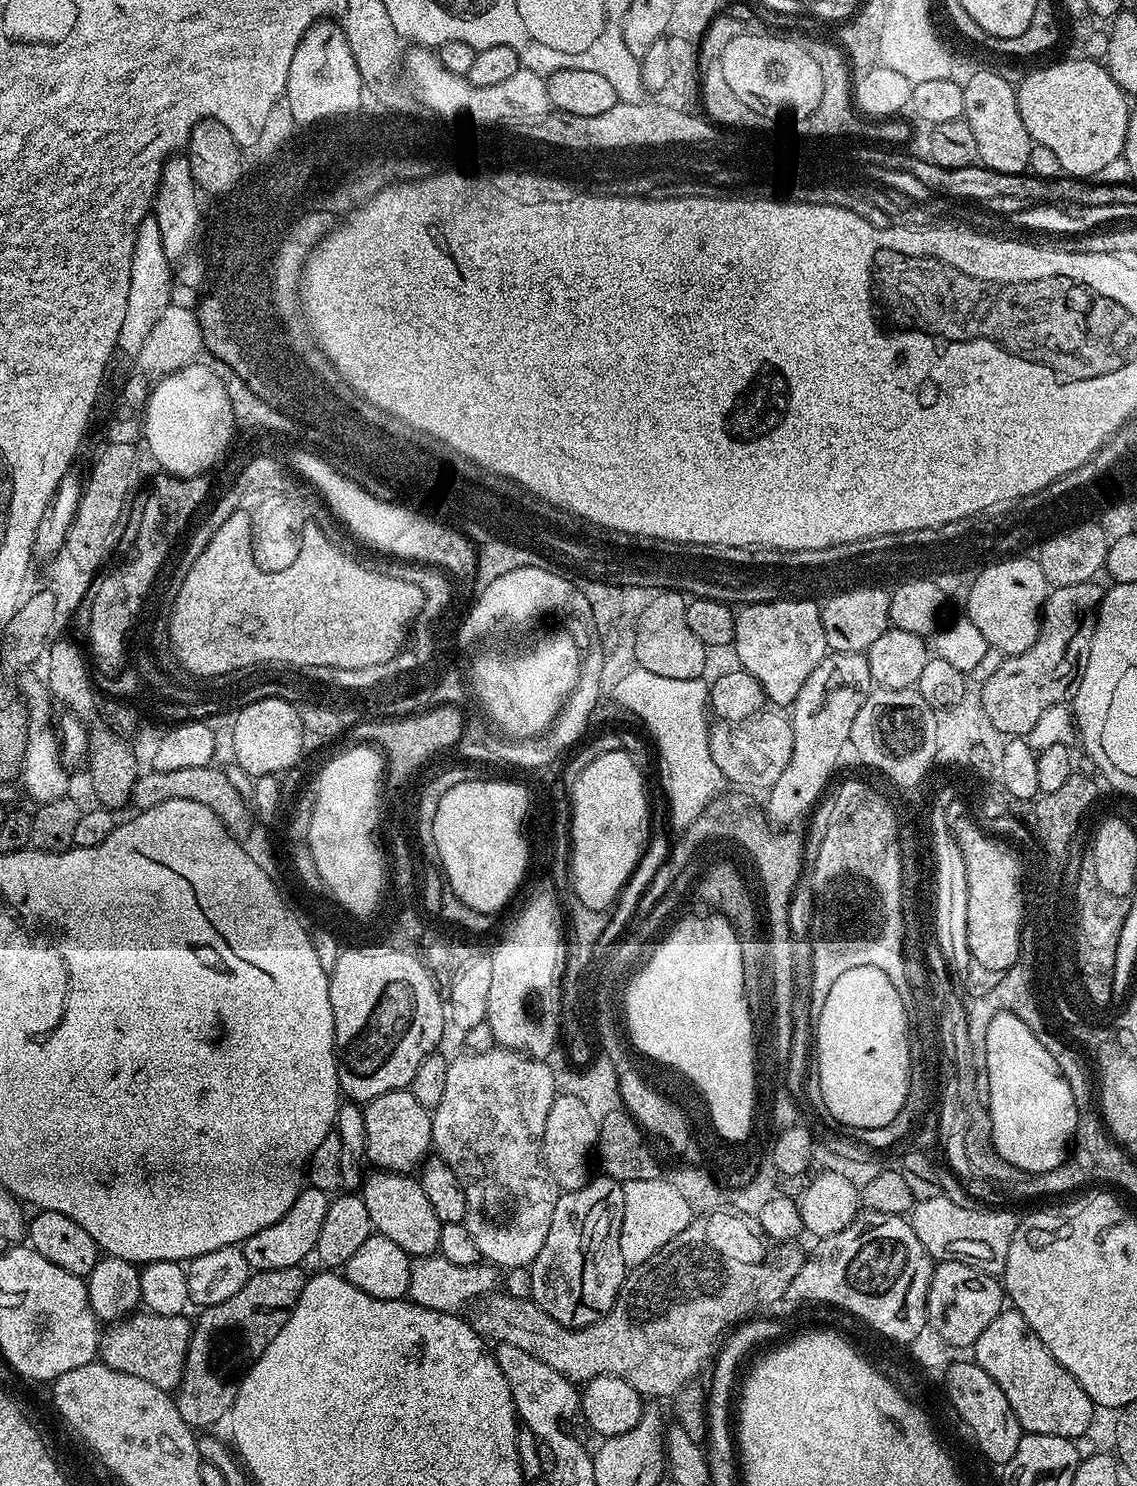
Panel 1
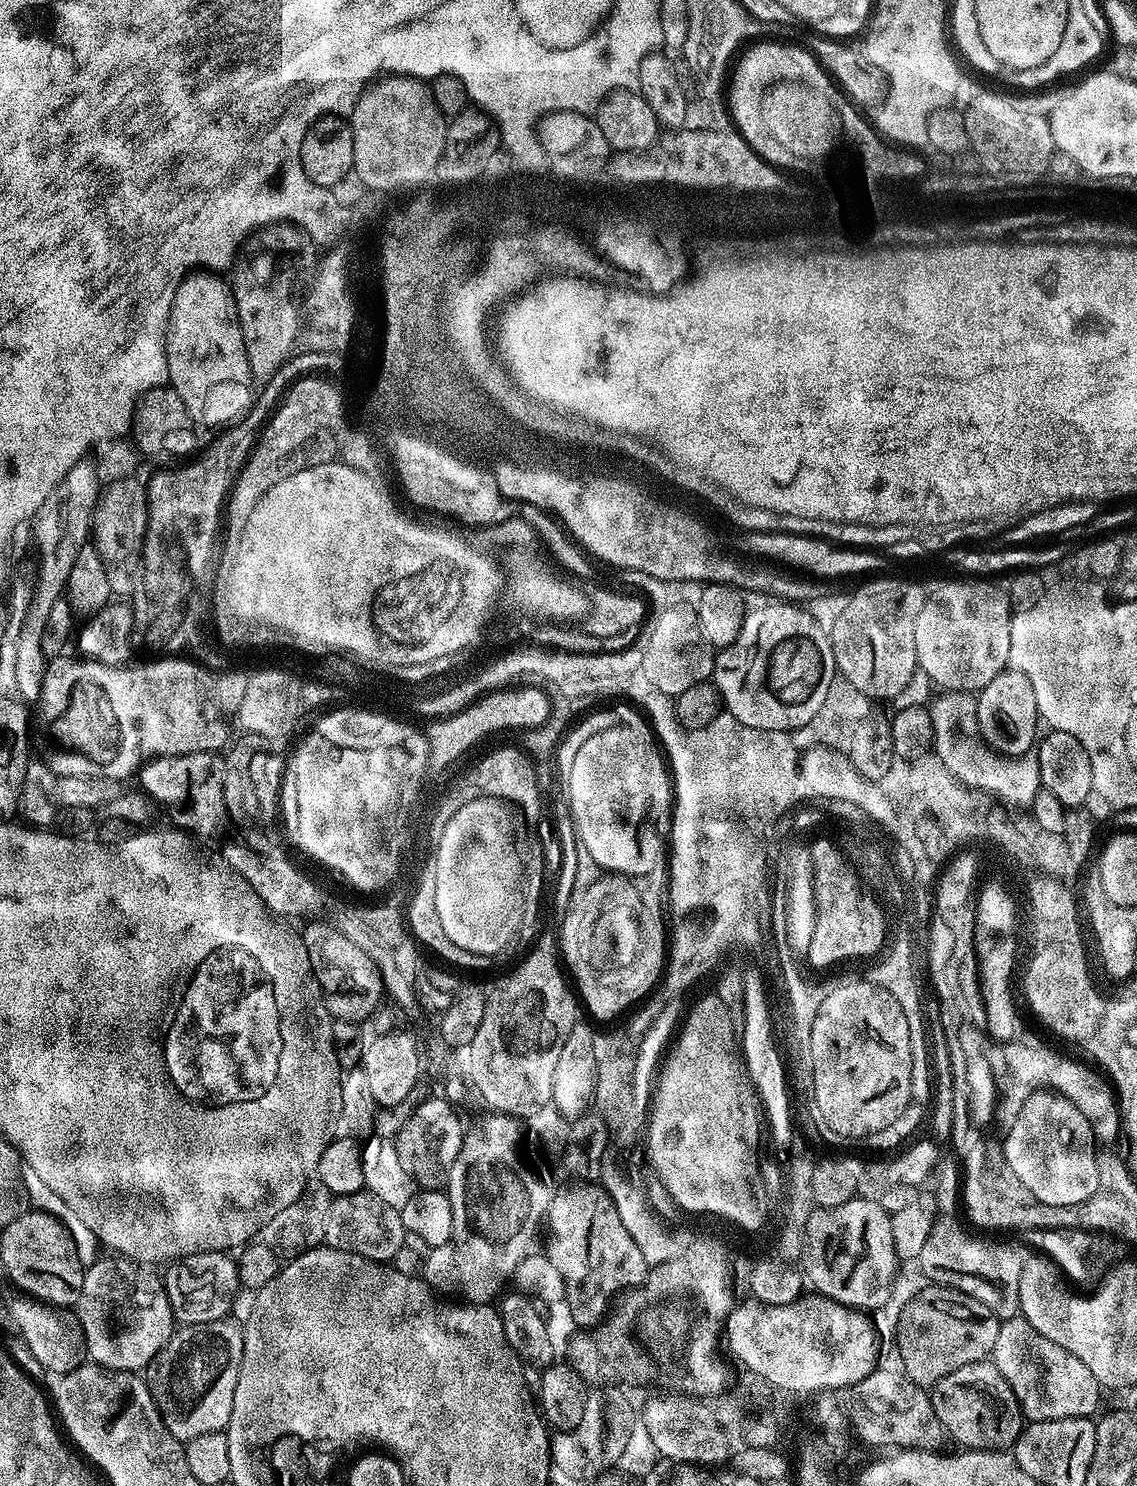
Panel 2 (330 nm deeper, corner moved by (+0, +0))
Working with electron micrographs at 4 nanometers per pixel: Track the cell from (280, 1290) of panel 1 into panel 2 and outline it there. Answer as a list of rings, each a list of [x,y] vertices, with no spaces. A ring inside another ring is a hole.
[[[231,1315],[214,1322],[177,1327],[169,1340],[143,1369],[144,1383],[156,1403],[166,1430],[181,1442],[227,1429],[234,1410],[234,1386],[242,1366],[244,1325]]]

